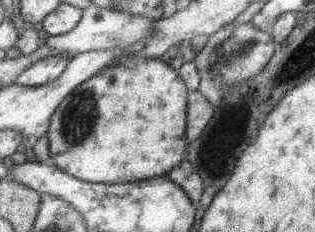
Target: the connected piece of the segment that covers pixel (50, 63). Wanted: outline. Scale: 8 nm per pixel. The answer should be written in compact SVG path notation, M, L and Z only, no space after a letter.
M52 55L42 58L24 72L20 72L18 82L20 85L40 86L50 81L56 80L68 66L69 58L66 55Z

